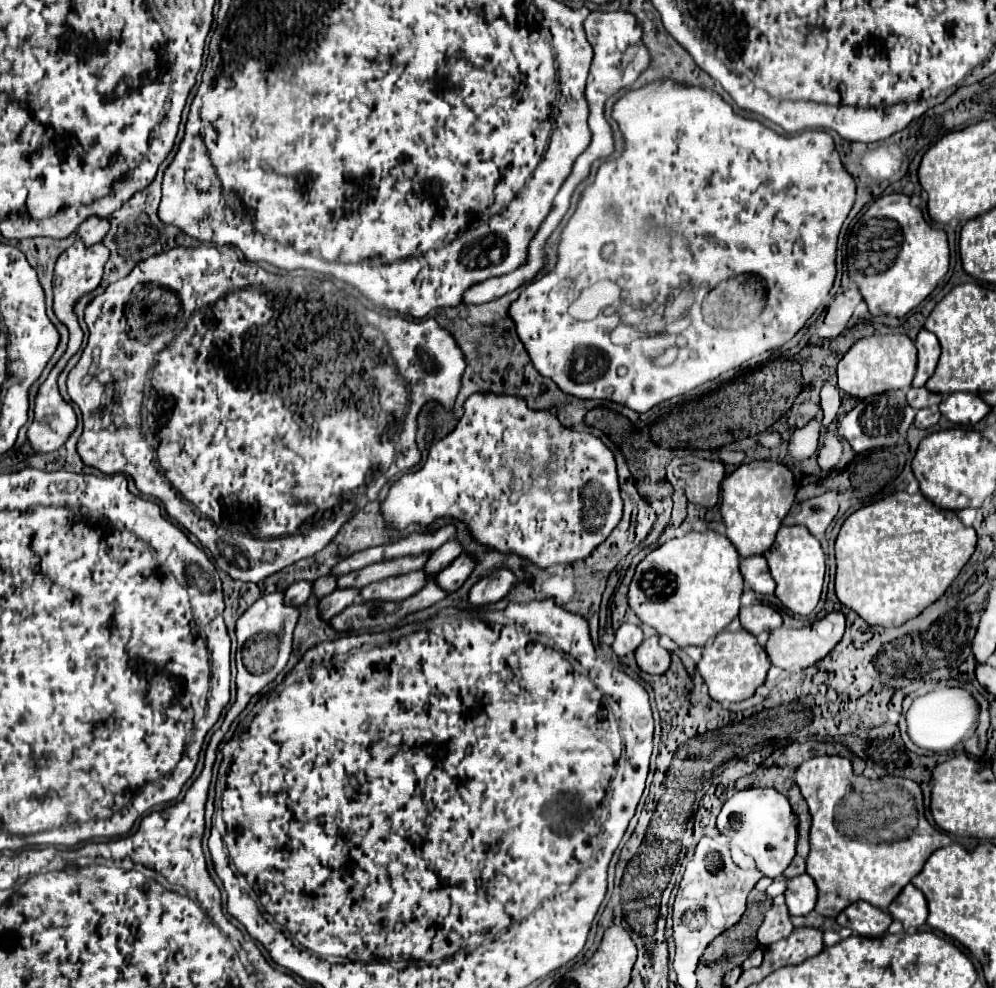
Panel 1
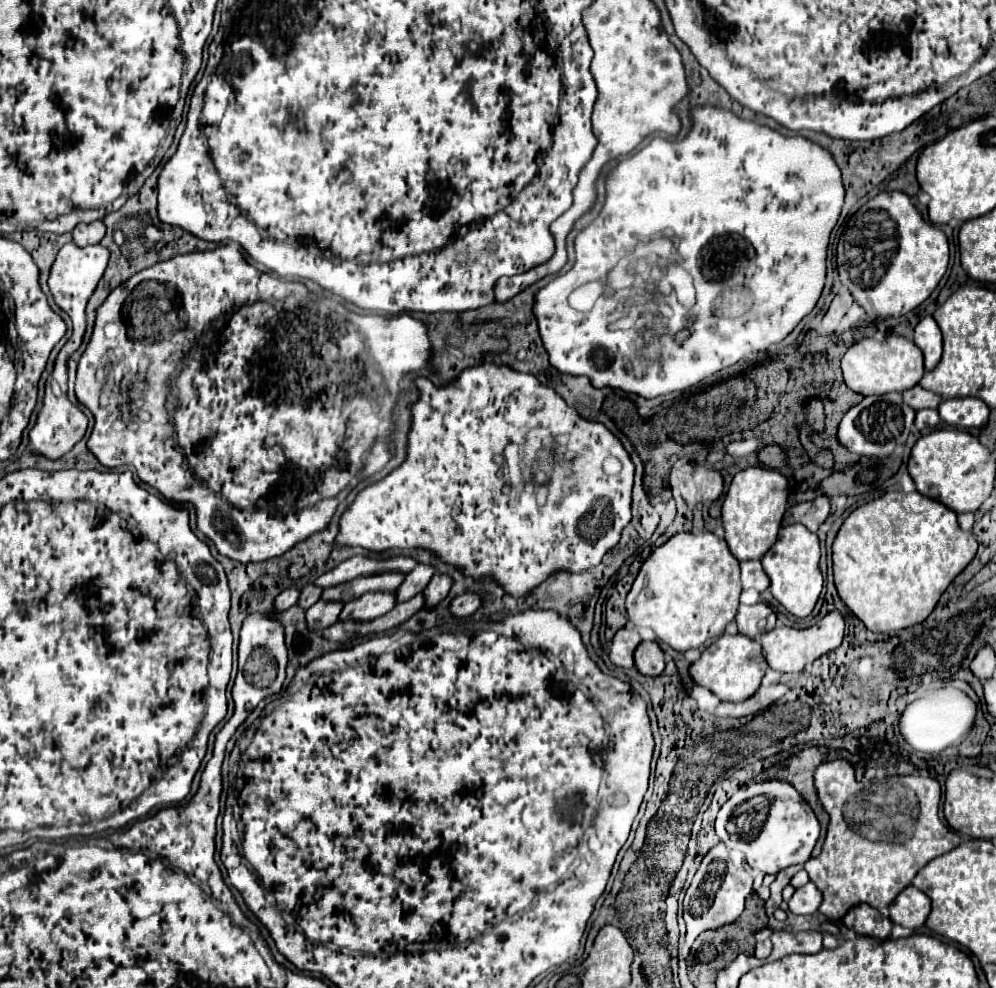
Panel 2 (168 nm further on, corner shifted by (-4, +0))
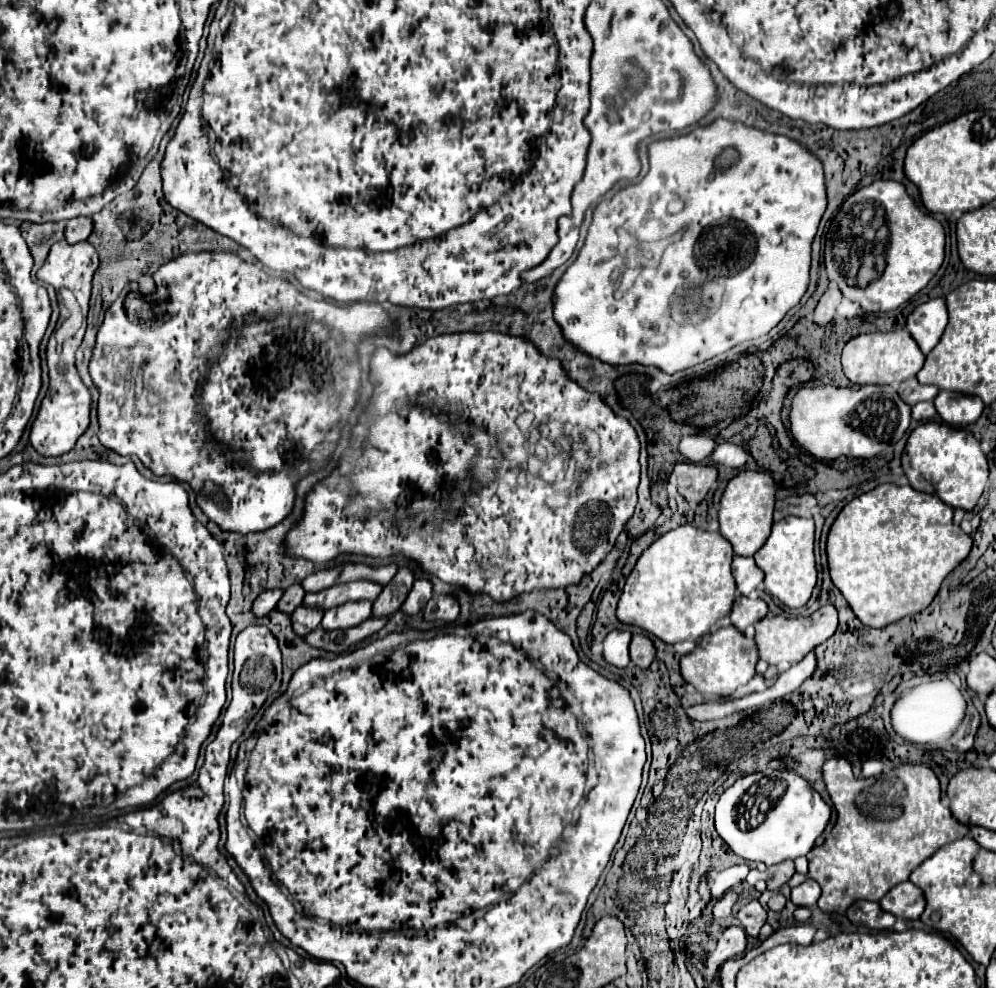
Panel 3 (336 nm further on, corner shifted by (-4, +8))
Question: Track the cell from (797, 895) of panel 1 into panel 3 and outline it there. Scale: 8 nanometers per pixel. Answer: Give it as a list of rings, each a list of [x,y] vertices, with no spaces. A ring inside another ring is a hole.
[[[806,879],[802,885],[792,889],[792,903],[796,907],[812,907],[821,896],[821,887],[814,879]]]

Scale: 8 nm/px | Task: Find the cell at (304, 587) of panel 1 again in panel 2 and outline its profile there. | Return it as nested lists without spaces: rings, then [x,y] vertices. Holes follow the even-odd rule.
[[[290,587],[290,589],[286,589],[278,595],[278,599],[274,601],[274,609],[276,611],[286,611],[286,609],[294,607],[298,603],[298,599],[300,599],[300,591],[296,587]]]

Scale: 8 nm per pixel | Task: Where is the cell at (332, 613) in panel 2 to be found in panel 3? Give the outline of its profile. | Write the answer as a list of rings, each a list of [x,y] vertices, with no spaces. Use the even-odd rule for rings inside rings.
[[[298,607],[292,615],[290,615],[290,621],[292,621],[292,629],[298,637],[304,637],[306,633],[310,633],[312,629],[318,627],[320,619],[322,619],[322,611],[314,611],[314,609],[308,609],[308,607]]]

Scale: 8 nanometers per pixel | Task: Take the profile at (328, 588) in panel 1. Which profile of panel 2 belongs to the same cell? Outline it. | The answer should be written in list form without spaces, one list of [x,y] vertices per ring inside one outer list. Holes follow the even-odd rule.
[[[306,585],[306,587],[302,589],[302,593],[300,593],[298,605],[304,607],[304,609],[308,609],[308,607],[312,607],[312,605],[320,599],[320,595],[322,595],[322,589],[318,589],[316,585]]]

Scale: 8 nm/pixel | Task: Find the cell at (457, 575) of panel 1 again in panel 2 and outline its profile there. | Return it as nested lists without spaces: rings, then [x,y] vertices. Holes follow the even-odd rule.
[[[436,573],[428,587],[424,589],[426,595],[426,607],[436,607],[450,591],[452,587],[452,577],[448,573]]]

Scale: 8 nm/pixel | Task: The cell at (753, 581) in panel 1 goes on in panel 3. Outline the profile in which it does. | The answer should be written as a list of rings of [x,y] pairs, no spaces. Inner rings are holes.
[[[734,555],[732,571],[734,571],[734,579],[736,579],[736,589],[742,595],[750,595],[762,583],[762,571],[758,569],[758,565],[754,563],[752,557]]]

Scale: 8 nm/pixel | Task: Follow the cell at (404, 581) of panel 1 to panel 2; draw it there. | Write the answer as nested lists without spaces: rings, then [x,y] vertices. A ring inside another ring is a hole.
[[[396,591],[366,593],[360,599],[346,603],[340,619],[346,619],[346,617],[358,619],[358,621],[376,619],[378,615],[384,615],[386,611],[390,611],[390,607],[394,607],[394,603],[396,603]]]

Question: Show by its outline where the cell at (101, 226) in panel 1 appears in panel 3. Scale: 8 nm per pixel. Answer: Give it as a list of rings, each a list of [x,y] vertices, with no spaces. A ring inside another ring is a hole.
[[[74,217],[66,223],[64,239],[68,243],[80,243],[80,241],[86,241],[90,233],[92,233],[92,219],[90,217]]]

